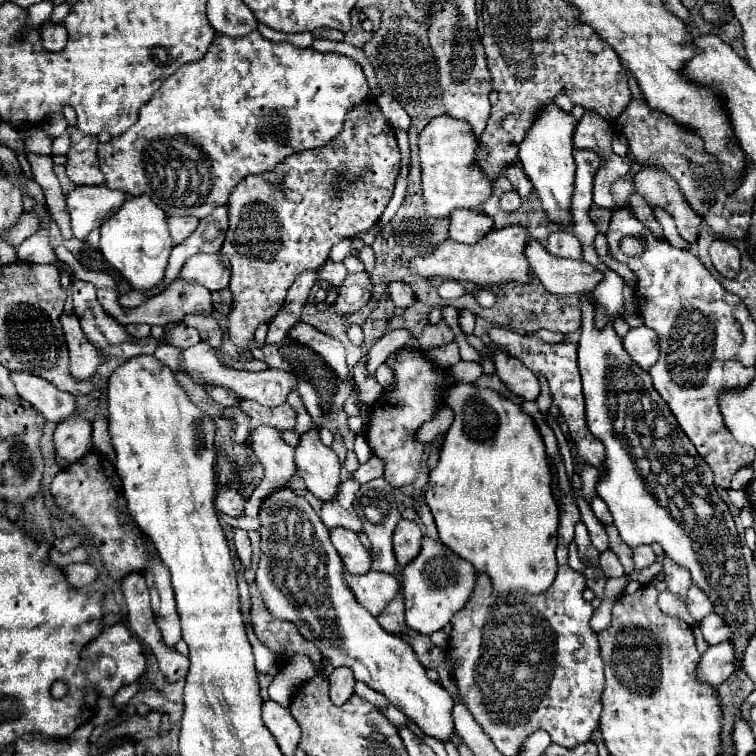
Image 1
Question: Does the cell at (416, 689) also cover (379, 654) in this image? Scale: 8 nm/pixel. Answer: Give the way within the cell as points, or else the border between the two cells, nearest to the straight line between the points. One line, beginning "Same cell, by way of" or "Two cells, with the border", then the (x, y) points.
Same cell, by way of (401, 676)

